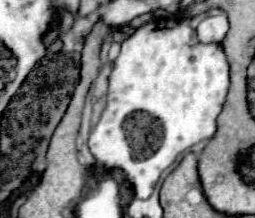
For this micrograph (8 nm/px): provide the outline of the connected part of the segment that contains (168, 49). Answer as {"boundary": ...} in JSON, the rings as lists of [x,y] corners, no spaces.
{"boundary":[[[147,23],[121,43],[121,53],[109,75],[107,107],[89,137],[89,149],[97,163],[105,169],[119,167],[133,185],[137,199],[149,199],[161,173],[171,167],[183,151],[215,135],[217,117],[229,91],[229,63],[219,43],[193,43],[187,47],[149,45],[149,29],[153,29],[153,25]]]}

